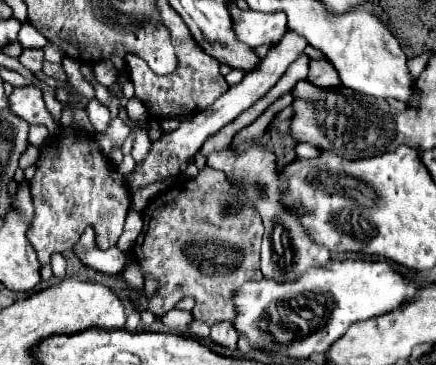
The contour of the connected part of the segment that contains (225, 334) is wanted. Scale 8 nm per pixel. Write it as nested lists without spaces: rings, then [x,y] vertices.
[[[219,323],[219,325],[213,325],[211,327],[211,337],[209,337],[213,343],[225,347],[225,349],[237,349],[237,333],[235,333],[235,327],[231,323]]]

